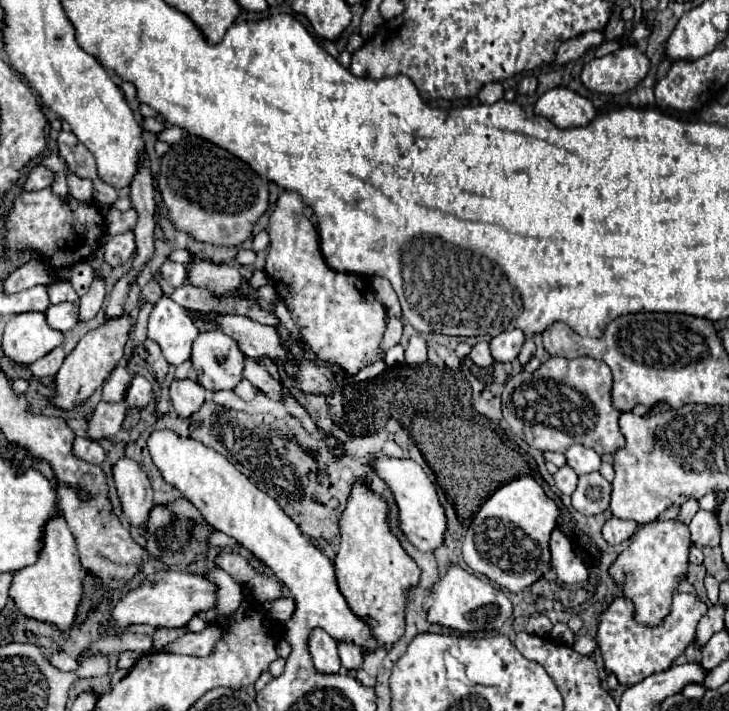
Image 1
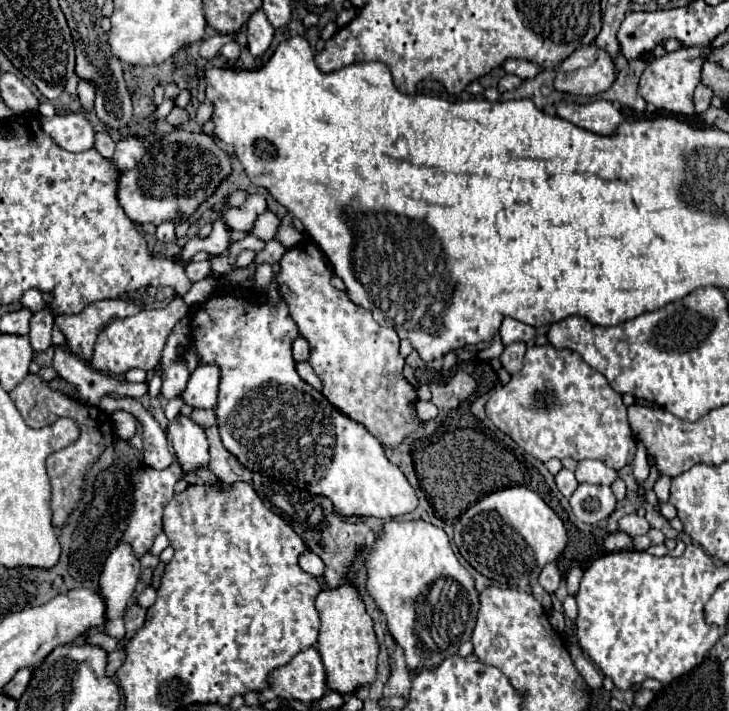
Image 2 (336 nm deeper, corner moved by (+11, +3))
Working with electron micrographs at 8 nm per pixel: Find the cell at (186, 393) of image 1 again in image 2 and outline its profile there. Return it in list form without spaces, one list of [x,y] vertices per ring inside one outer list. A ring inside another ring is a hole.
[[[178,414],[168,426],[168,438],[172,440],[176,458],[184,470],[198,470],[208,462],[208,440],[204,428],[190,420],[190,416]]]

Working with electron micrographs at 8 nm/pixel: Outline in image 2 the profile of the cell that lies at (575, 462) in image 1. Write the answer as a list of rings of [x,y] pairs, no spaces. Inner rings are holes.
[[[582,460],[576,466],[576,480],[590,484],[606,484],[610,486],[618,478],[616,470],[604,466],[600,460]]]

